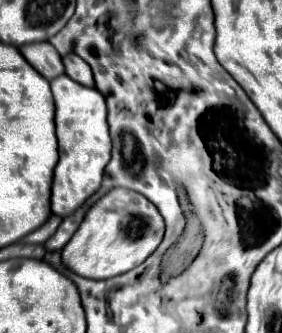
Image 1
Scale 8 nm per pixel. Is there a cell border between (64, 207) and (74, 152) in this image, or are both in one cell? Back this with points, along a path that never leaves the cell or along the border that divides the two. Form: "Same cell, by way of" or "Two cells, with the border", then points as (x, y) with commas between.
Same cell, by way of (69, 204), (63, 171)

